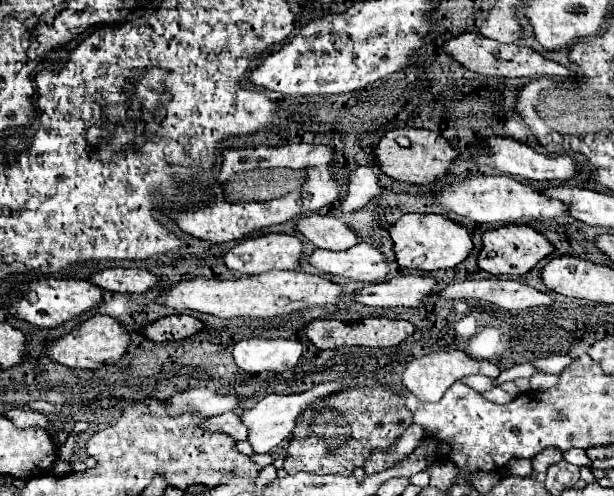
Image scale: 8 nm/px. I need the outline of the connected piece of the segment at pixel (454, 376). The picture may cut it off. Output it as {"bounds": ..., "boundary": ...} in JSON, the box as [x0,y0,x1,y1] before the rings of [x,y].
{"bounds":[402,351,500,401],"boundary":[[[440,351],[440,353],[430,353],[430,355],[424,355],[420,359],[414,359],[406,367],[406,371],[402,375],[402,381],[408,387],[408,391],[414,393],[420,401],[440,401],[448,387],[452,387],[458,379],[462,379],[466,375],[472,375],[472,373],[496,379],[500,375],[500,369],[498,369],[496,363],[472,359],[464,351]]]}

